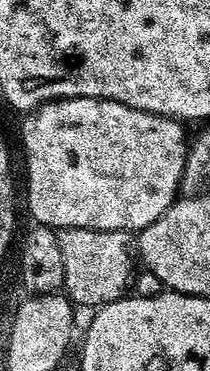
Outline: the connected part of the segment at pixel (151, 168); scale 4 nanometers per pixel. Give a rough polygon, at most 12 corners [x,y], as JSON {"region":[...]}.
{"region":[[114,100],[24,117],[38,225],[140,233],[186,125]]}

